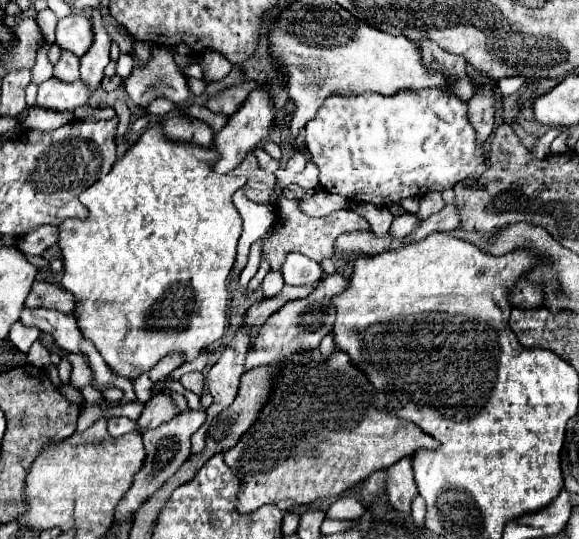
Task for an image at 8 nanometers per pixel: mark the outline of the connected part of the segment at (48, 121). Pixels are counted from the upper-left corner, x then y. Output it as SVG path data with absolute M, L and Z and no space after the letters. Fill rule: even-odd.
M30 105L28 115L24 119L24 127L28 129L38 129L38 131L54 131L66 123L74 121L74 113L58 113L58 111L46 111L42 107Z

